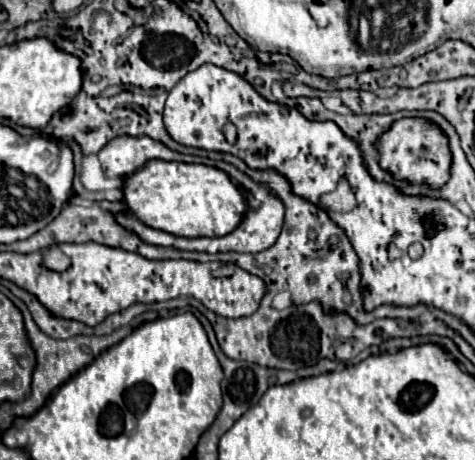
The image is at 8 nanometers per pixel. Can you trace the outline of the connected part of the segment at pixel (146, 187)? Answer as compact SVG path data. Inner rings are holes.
M148 160L122 182L126 210L150 228L174 236L224 236L232 232L246 210L246 202L232 180L218 168L204 164Z

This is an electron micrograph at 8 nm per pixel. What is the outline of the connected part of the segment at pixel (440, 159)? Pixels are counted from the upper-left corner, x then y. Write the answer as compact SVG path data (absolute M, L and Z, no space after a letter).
M400 118L392 122L392 126L378 136L376 150L380 154L380 168L390 172L396 180L404 180L414 186L426 184L432 190L446 186L450 180L452 152L448 146L448 136L436 122L428 118Z

